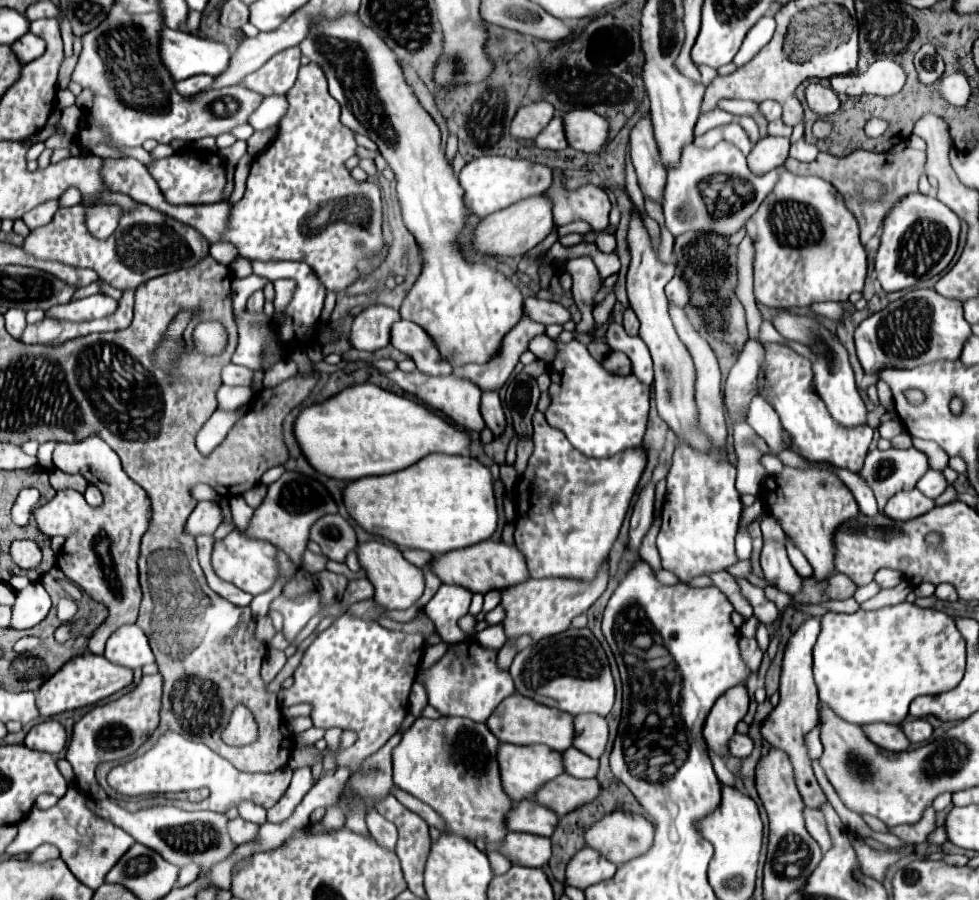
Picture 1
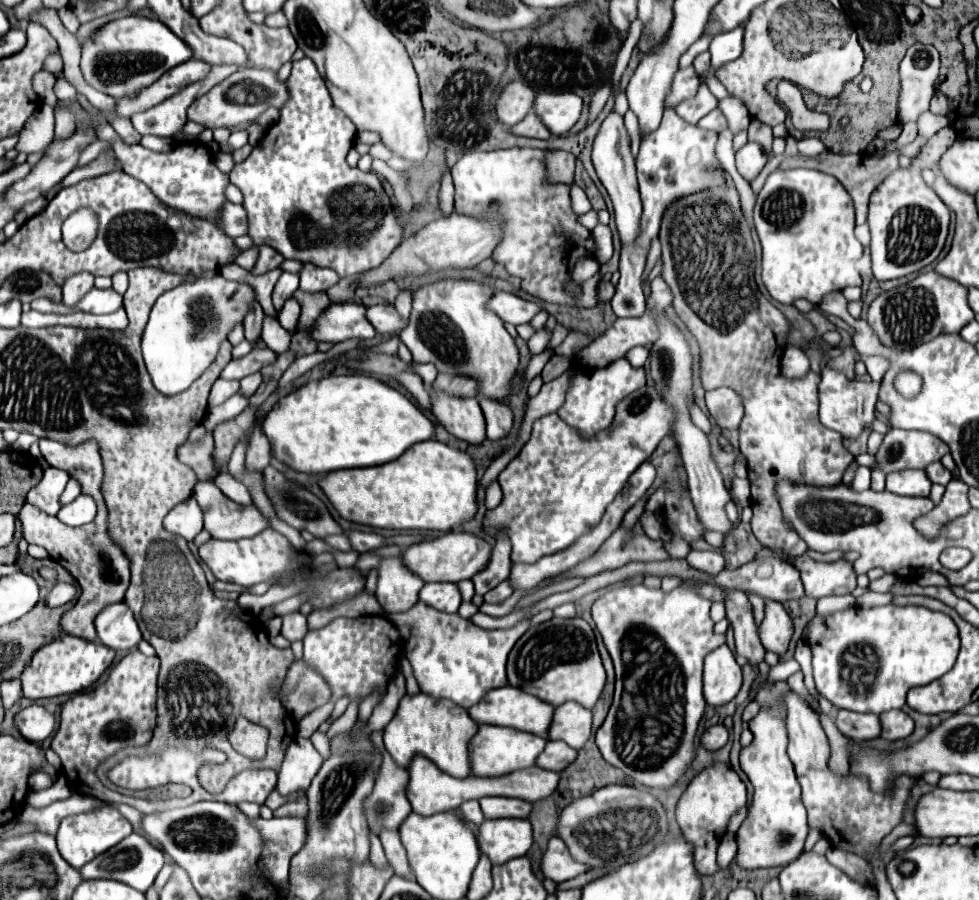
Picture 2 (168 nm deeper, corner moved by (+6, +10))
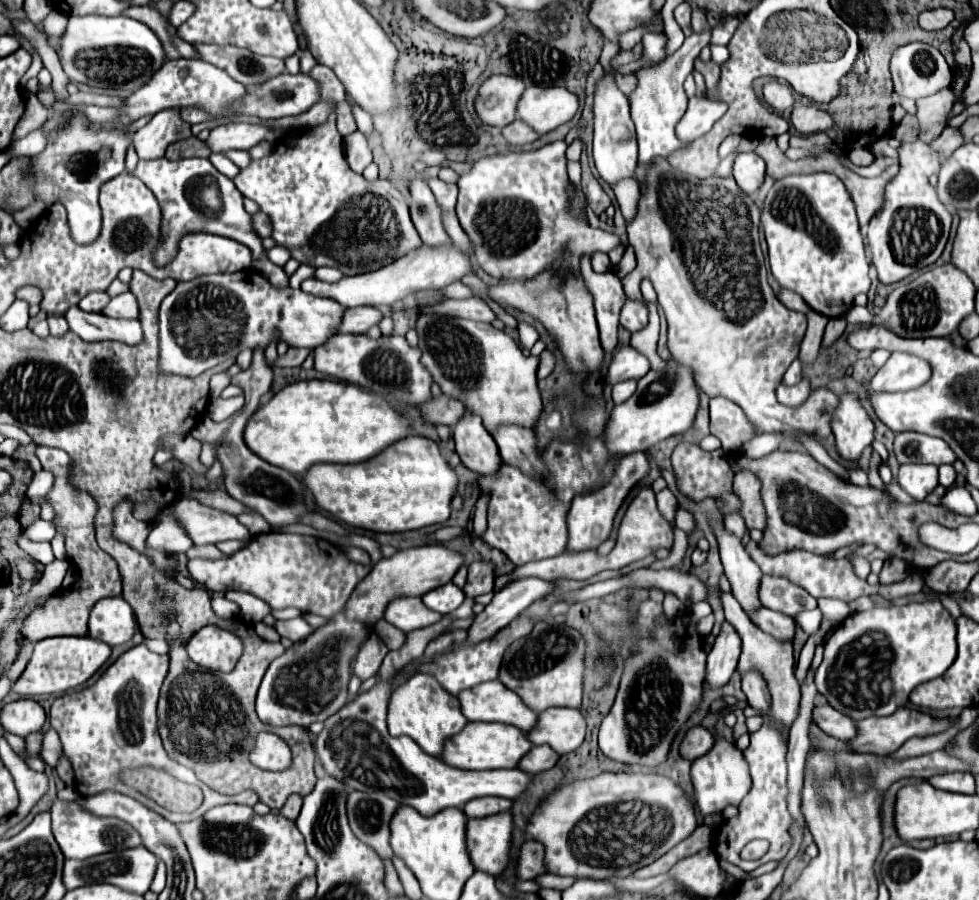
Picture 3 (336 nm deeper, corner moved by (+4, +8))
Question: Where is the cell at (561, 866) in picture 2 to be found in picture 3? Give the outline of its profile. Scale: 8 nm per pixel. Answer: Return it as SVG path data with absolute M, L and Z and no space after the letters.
M524 842L518 852L518 864L516 864L516 878L518 880L532 880L538 874L546 872L544 868L544 846L538 842Z

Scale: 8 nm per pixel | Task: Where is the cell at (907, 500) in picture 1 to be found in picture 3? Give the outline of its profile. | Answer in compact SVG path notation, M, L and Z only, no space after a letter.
M902 464L898 484L916 500L924 500L938 486L938 466Z

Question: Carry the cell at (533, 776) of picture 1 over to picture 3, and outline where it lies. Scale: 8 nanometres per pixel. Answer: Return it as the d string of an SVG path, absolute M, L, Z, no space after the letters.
M468 722L450 742L446 742L444 762L462 770L494 770L494 768L514 768L518 760L532 748L524 732L498 722Z

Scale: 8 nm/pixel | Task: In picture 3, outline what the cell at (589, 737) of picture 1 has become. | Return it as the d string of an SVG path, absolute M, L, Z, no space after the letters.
M548 708L538 714L534 730L526 736L532 744L548 744L558 754L576 750L586 734L586 720L574 708Z

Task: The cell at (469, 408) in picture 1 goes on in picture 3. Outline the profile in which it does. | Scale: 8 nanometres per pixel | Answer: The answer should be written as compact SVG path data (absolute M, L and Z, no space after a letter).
M464 416L454 426L454 442L456 452L462 464L482 476L498 474L498 466L502 466L502 458L498 454L494 438L482 426L478 416Z

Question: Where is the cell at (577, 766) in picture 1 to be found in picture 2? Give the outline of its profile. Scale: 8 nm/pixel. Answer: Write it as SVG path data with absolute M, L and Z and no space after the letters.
M548 740L544 752L538 758L538 766L542 766L544 770L554 770L554 772L562 772L568 764L572 764L572 760L576 760L578 752L574 748L570 748L564 742L552 742Z

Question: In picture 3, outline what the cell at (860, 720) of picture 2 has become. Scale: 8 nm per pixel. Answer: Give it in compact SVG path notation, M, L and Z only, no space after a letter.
M816 706L812 710L812 718L818 724L818 728L822 732L826 732L828 736L834 736L838 740L848 740L856 734L856 726L854 720L850 720L848 716L840 714L838 710L834 710L832 706Z

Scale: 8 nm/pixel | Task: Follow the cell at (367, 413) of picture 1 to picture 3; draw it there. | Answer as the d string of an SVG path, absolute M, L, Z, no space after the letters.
M302 380L284 386L270 398L270 402L262 404L254 412L254 416L244 428L244 442L246 446L250 446L250 450L254 450L254 454L262 456L266 462L282 466L292 474L304 474L316 462L354 464L370 460L376 454L380 454L386 446L404 438L406 434L406 418L402 418L388 402L384 402L382 396L338 380Z

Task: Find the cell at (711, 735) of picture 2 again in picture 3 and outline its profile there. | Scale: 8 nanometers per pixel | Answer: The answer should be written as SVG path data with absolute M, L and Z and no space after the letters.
M696 726L684 734L684 740L680 744L680 756L686 760L696 760L704 756L712 746L714 746L712 732L706 730L704 726Z

